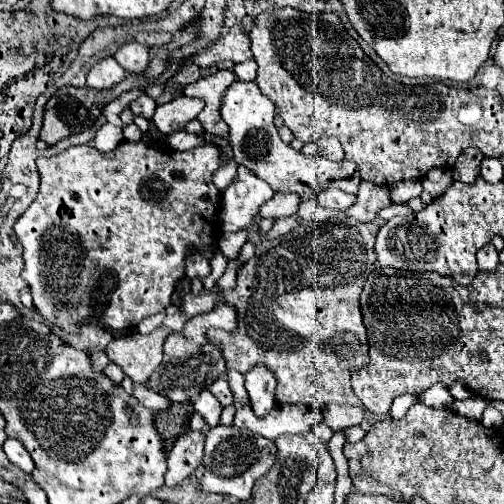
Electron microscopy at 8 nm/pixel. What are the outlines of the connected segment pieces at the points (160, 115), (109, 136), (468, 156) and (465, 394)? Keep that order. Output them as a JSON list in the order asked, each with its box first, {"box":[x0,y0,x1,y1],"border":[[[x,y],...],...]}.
[{"box":[151,96,203,134],"border":[[[177,96],[169,104],[159,106],[155,110],[155,114],[153,114],[151,120],[153,120],[153,124],[157,126],[159,132],[171,134],[171,132],[183,130],[189,120],[197,118],[197,114],[201,112],[201,108],[203,108],[203,102],[199,98]]]},{"box":[91,124,123,152],"border":[[[113,124],[101,126],[101,128],[95,132],[93,140],[91,140],[91,144],[93,144],[95,148],[99,148],[101,152],[109,152],[109,150],[113,150],[117,144],[121,144],[121,142],[123,142],[123,132],[121,132],[119,126],[113,126]]]},{"box":[451,148,485,184],"border":[[[477,148],[465,150],[465,152],[457,158],[455,166],[451,168],[453,180],[461,180],[461,182],[465,182],[465,184],[473,184],[473,182],[477,180],[477,176],[479,176],[479,164],[481,164],[483,158],[485,158],[485,156],[483,156],[481,150],[477,150]]]},{"box":[449,380,473,400],"border":[[[455,380],[455,382],[449,386],[449,390],[451,390],[453,398],[457,398],[457,400],[465,400],[465,398],[471,398],[471,396],[473,396],[473,392],[471,392],[463,382],[459,382],[459,380]]]}]

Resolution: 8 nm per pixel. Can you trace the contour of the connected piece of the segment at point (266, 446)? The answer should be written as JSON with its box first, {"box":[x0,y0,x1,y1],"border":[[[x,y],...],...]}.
{"box":[201,426,277,500],"border":[[[215,426],[207,432],[205,438],[205,456],[203,466],[205,474],[201,478],[201,490],[233,496],[237,500],[249,500],[251,488],[257,478],[267,474],[277,456],[277,446],[271,440],[259,434],[253,434],[245,428],[235,426]]]}

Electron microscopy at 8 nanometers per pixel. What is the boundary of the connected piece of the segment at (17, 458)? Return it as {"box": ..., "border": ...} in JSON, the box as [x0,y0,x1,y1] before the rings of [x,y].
{"box":[3,438,33,472],"border":[[[7,438],[5,444],[3,444],[3,450],[7,454],[7,458],[19,466],[23,472],[33,472],[33,460],[29,458],[29,452],[21,446],[21,442],[13,440],[13,438]]]}

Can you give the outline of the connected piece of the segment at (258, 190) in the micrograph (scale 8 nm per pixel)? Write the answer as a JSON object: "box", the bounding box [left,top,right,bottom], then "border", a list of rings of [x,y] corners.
{"box":[219,166,273,232],"border":[[[245,166],[237,168],[237,178],[223,192],[219,222],[223,232],[239,232],[253,222],[259,206],[273,196],[273,190]]]}

